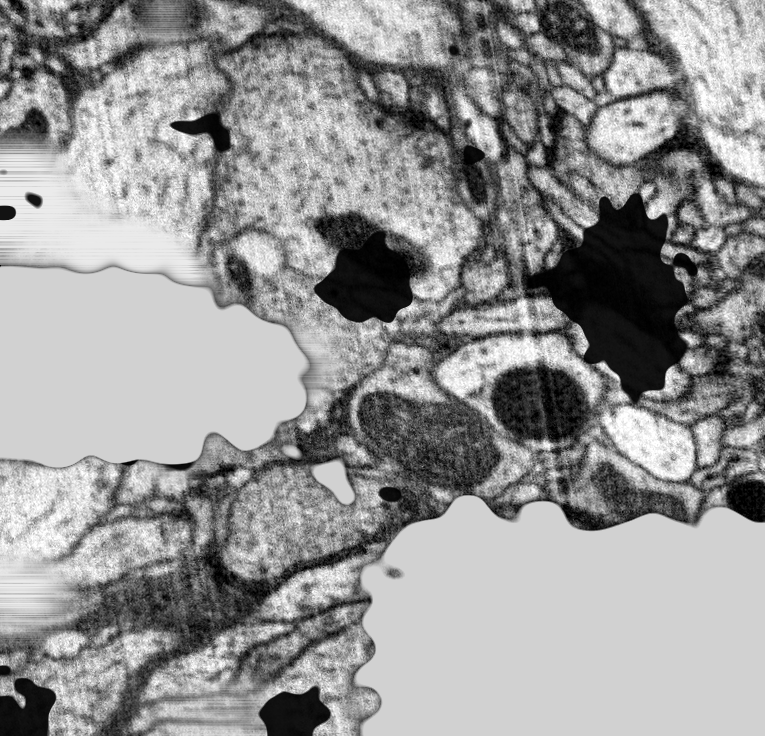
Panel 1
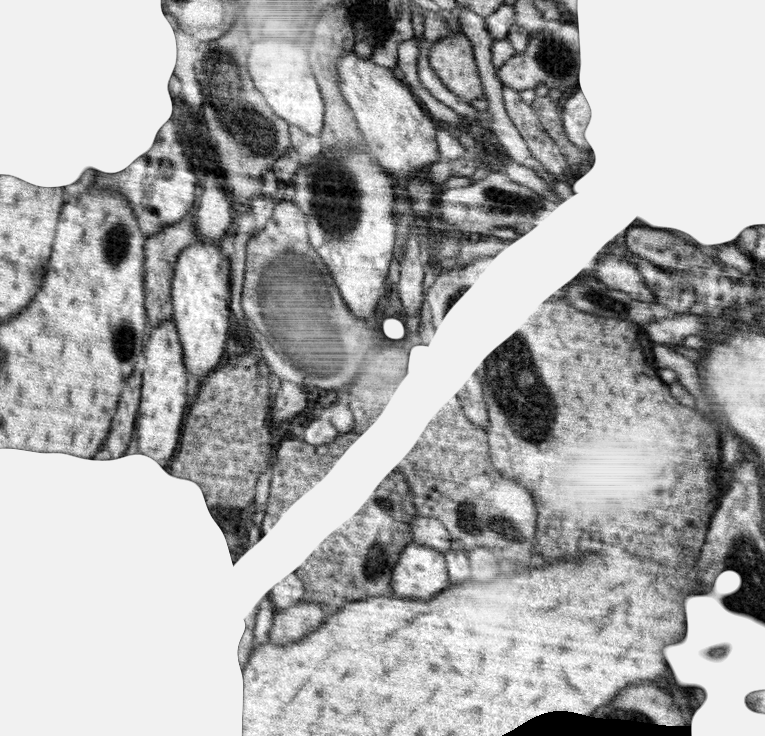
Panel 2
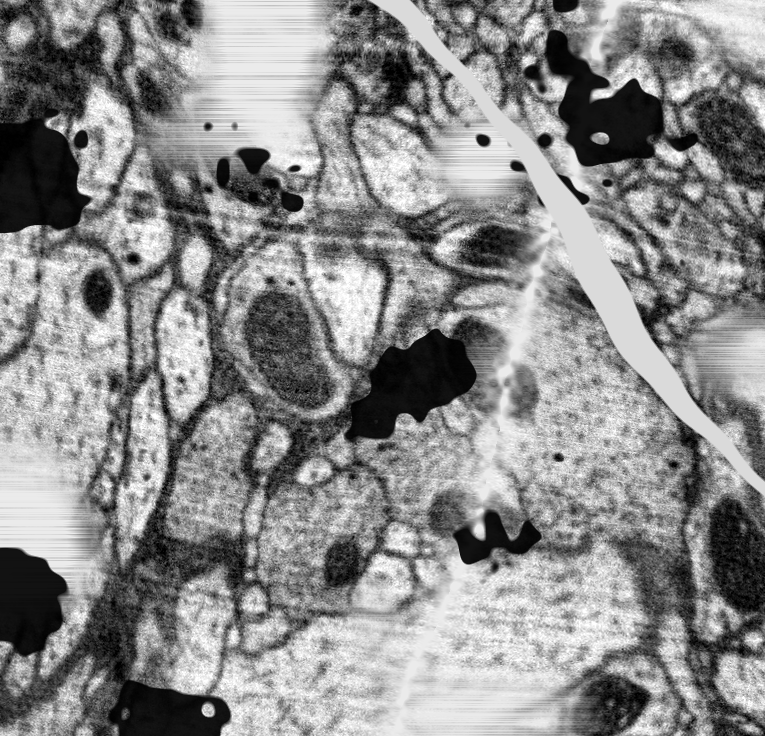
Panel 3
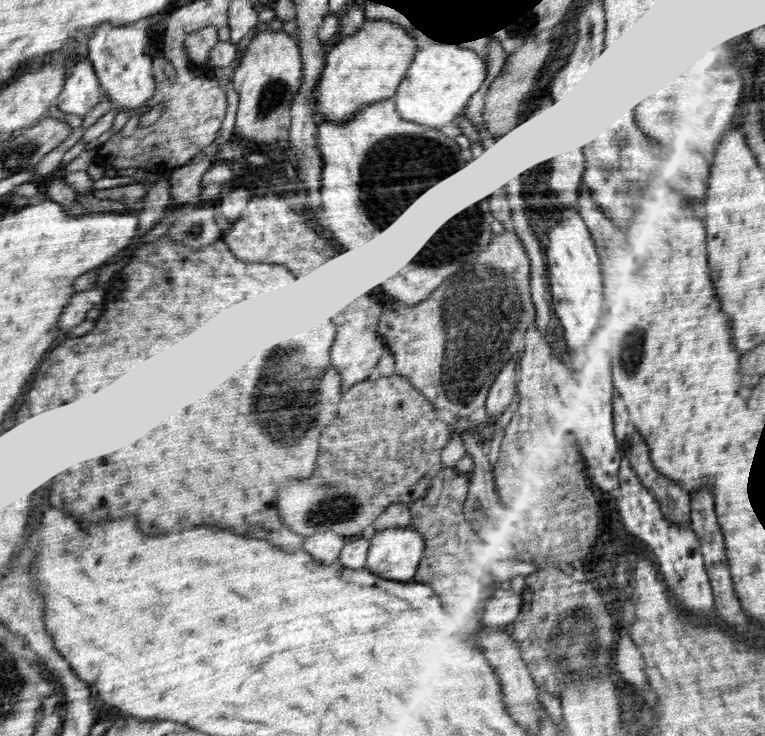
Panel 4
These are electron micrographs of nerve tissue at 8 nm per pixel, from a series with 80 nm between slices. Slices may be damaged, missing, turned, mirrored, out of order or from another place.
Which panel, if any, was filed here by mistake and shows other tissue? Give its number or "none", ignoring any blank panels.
none

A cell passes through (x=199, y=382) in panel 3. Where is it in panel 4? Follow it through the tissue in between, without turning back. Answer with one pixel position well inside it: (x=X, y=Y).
(x=575, y=281)

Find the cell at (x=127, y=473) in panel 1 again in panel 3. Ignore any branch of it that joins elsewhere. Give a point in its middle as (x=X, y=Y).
(x=256, y=637)

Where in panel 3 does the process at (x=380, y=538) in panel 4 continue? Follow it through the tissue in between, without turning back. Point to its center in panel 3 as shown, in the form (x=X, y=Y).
(x=387, y=584)

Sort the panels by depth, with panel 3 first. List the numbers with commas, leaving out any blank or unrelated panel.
3, 2, 1, 4

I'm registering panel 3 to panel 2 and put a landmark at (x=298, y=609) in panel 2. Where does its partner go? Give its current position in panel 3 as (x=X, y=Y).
(x=261, y=625)

